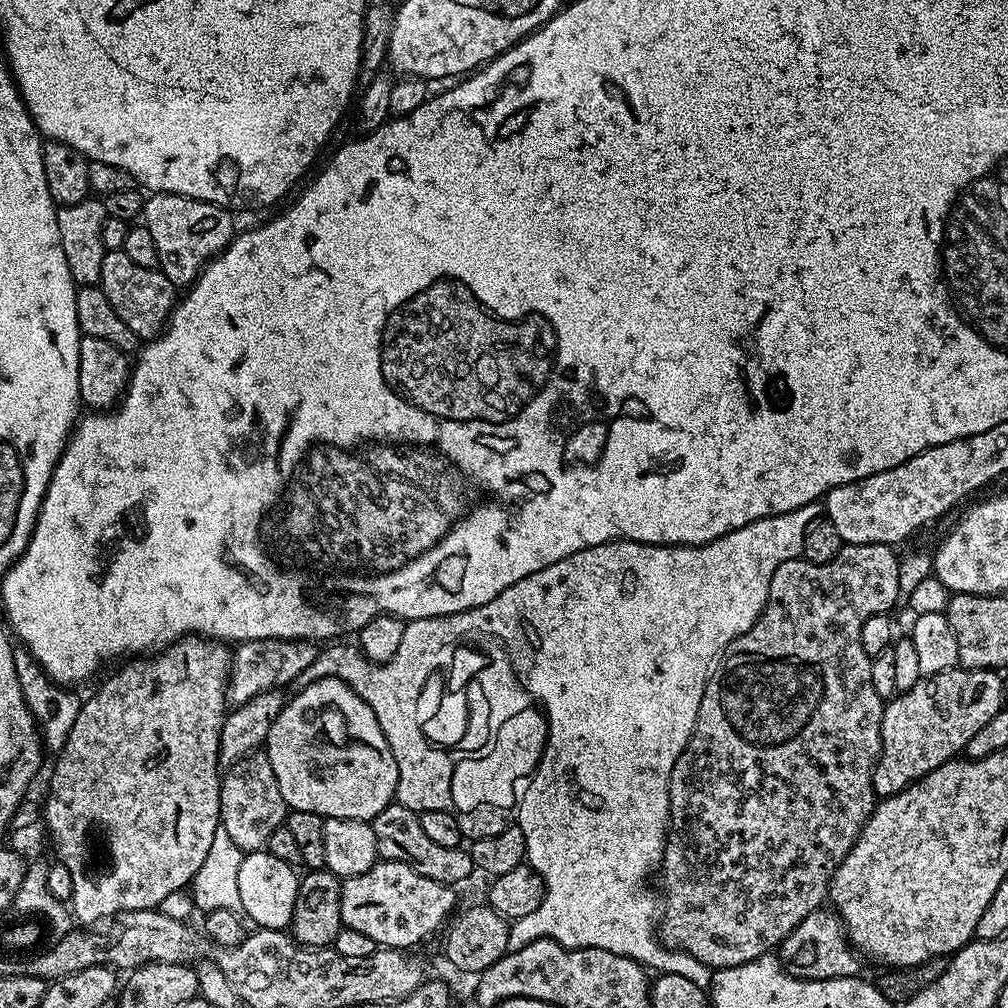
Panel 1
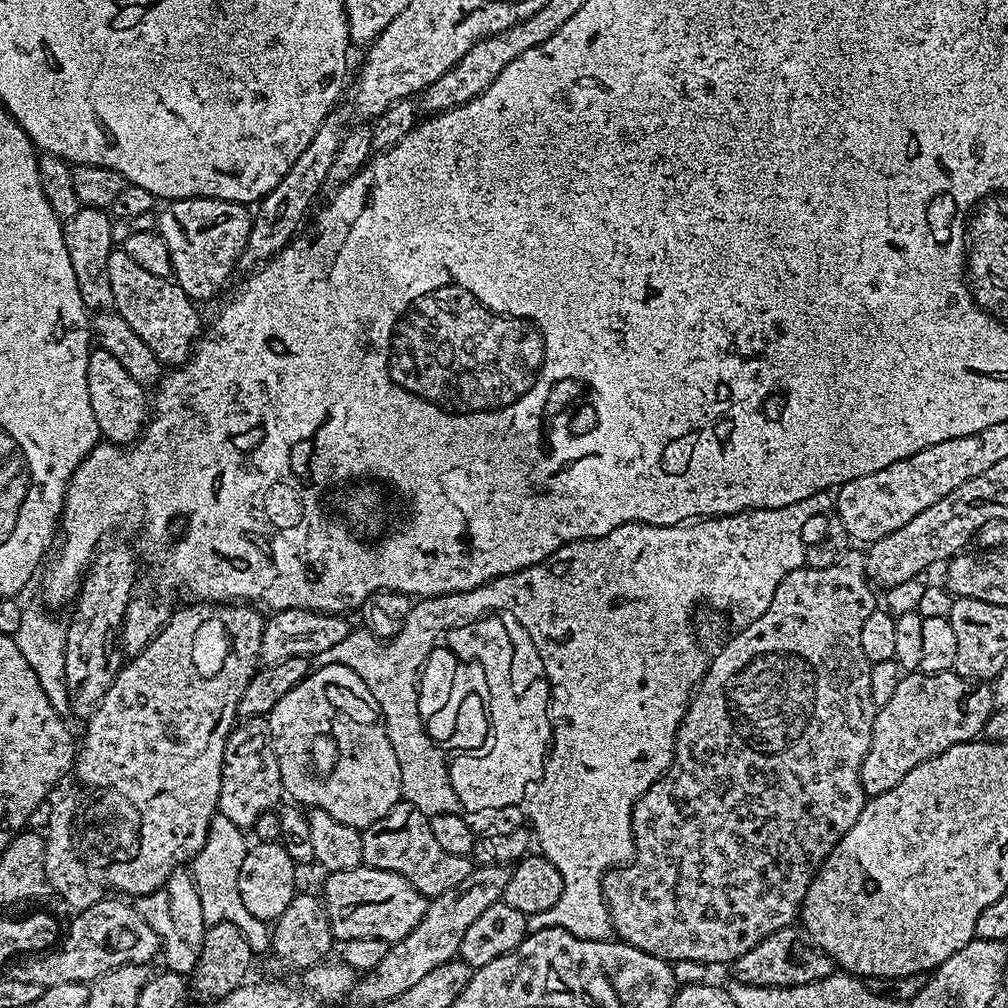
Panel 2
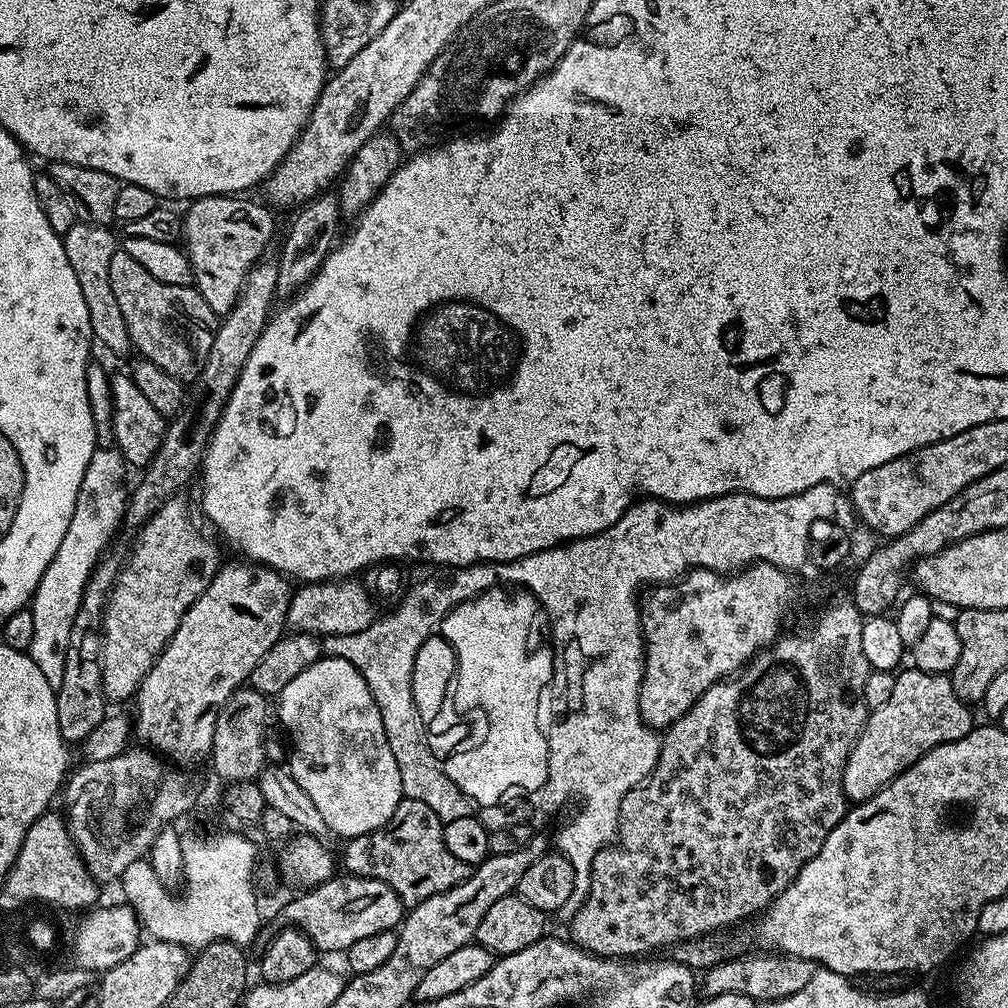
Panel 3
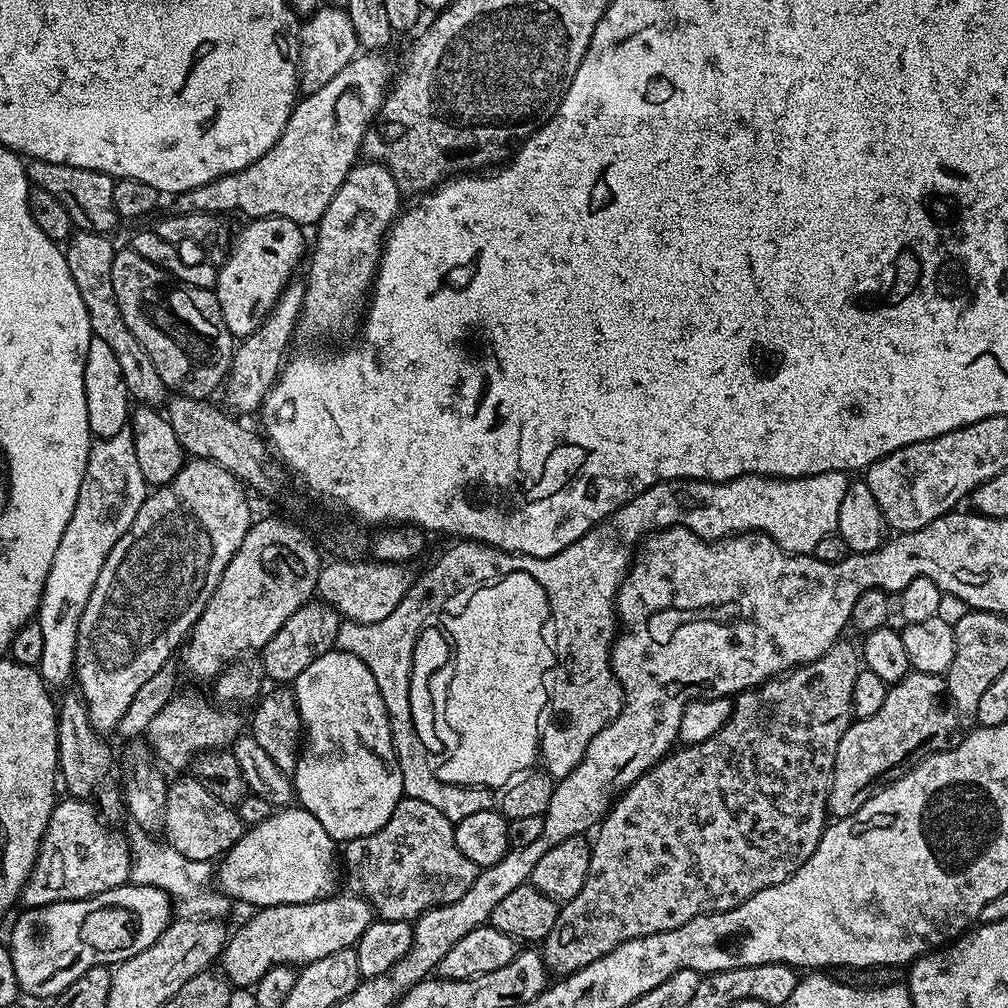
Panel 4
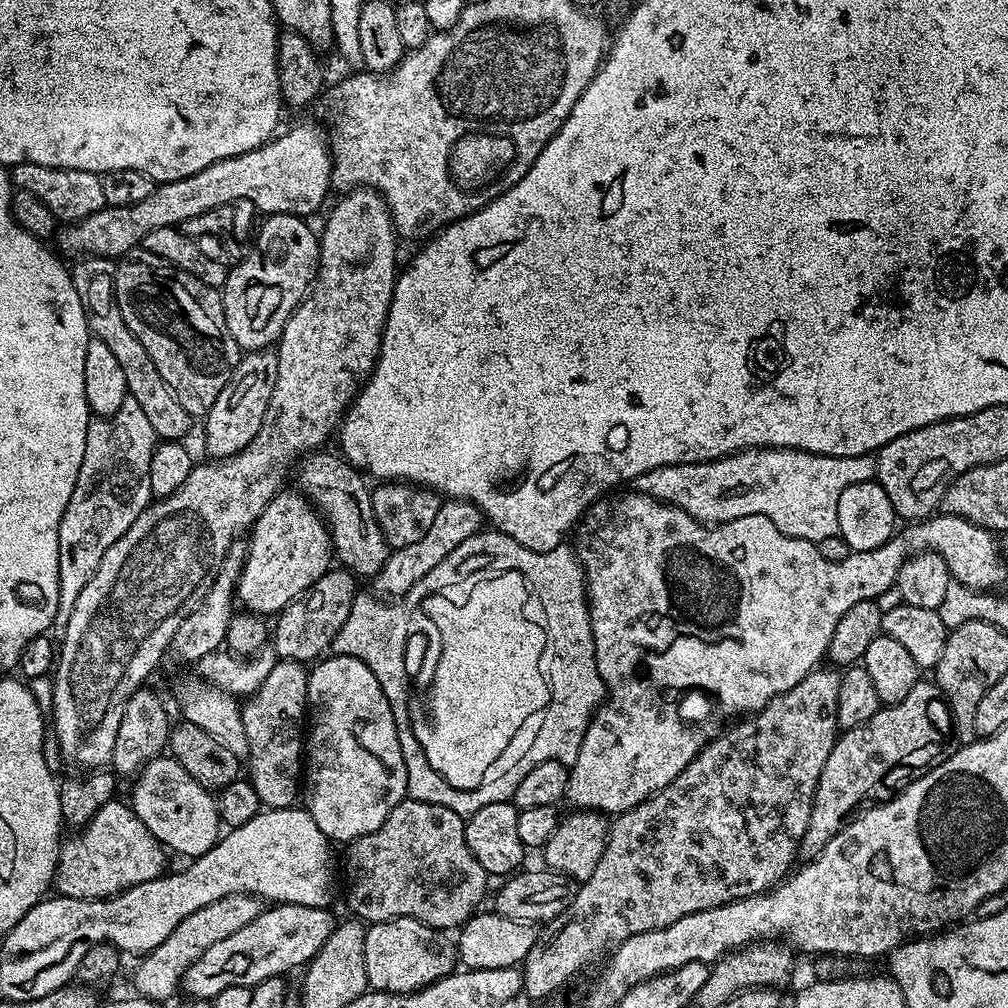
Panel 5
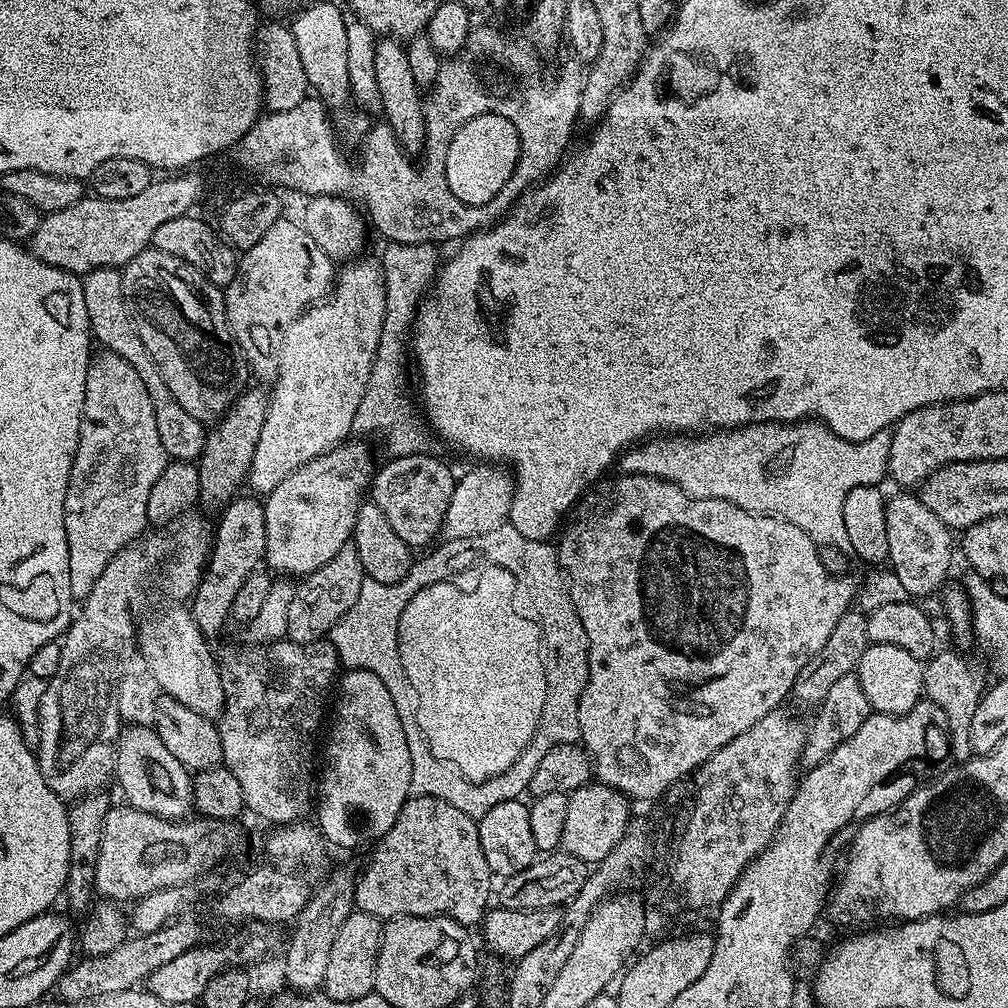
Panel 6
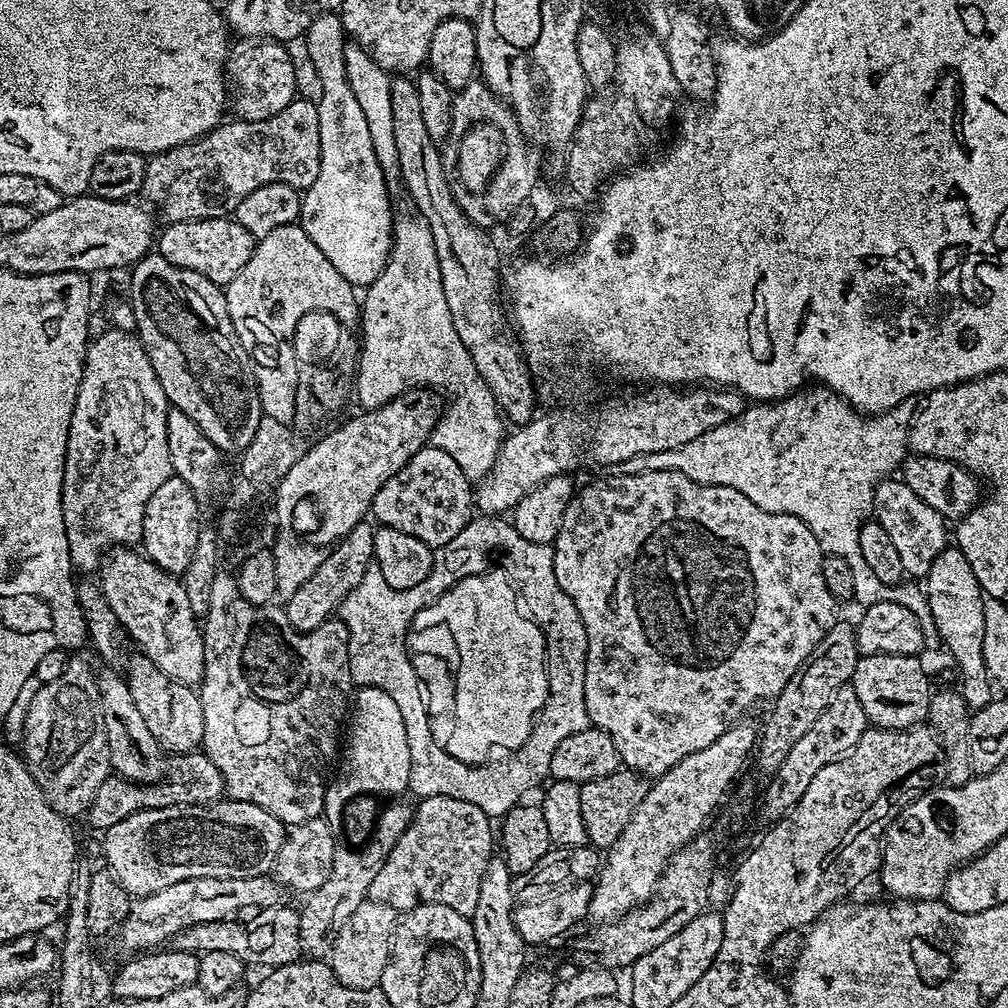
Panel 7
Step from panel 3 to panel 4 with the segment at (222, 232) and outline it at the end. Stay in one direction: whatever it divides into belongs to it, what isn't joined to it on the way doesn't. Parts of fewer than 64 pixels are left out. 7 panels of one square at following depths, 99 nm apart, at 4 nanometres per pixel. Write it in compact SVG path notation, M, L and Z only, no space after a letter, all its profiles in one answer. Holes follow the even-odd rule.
M262 216L252 218L240 232L228 261L219 265L216 273L218 306L222 310L222 318L233 337L249 336L262 326L262 322L272 312L278 302L282 290L293 283L296 267L300 259L305 259L304 232L301 225L290 222L290 218L281 216Z

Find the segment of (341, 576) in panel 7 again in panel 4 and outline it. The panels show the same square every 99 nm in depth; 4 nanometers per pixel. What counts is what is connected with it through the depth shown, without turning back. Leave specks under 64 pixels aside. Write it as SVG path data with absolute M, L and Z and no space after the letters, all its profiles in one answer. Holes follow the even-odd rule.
M309 602L304 604L286 622L282 622L282 630L266 642L262 650L262 663L264 665L264 675L271 680L288 680L295 682L298 674L314 662L314 658L322 658L322 654L333 651L336 648L336 639L338 630L342 623L342 617L339 612L335 612L329 604L323 602Z

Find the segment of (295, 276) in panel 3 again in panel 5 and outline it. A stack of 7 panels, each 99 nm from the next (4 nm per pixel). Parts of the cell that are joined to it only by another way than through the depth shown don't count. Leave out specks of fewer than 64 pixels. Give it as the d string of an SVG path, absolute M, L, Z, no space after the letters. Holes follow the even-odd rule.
M248 350L243 353L222 394L214 398L207 416L203 417L204 448L213 461L219 462L236 456L262 430L262 418L270 406L270 394L274 394L274 382L278 382L278 358L272 350Z

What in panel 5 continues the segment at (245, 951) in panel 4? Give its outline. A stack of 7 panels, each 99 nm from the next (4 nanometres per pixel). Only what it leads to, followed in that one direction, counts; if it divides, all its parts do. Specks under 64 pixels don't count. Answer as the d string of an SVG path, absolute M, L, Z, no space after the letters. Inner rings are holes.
M284 903L265 907L250 926L242 926L238 934L230 934L230 938L222 938L222 942L214 942L198 962L185 970L183 991L188 991L187 995L193 1000L211 1001L230 986L253 988L258 982L266 982L266 978L287 977L295 968L303 969L316 957L326 938L330 938L334 927L330 912L327 907Z

